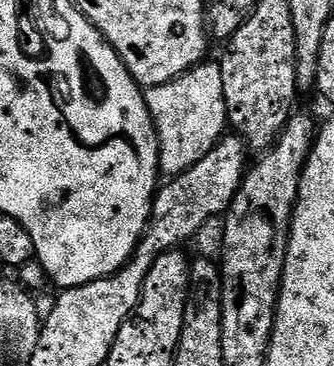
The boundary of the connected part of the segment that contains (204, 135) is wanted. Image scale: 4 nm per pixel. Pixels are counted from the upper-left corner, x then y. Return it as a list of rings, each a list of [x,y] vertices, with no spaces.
[[[203,62],[198,67],[185,72],[183,76],[178,76],[172,82],[145,89],[144,95],[158,133],[158,167],[167,177],[180,176],[195,164],[201,164],[227,131],[226,91],[224,90],[222,69],[217,63]]]

